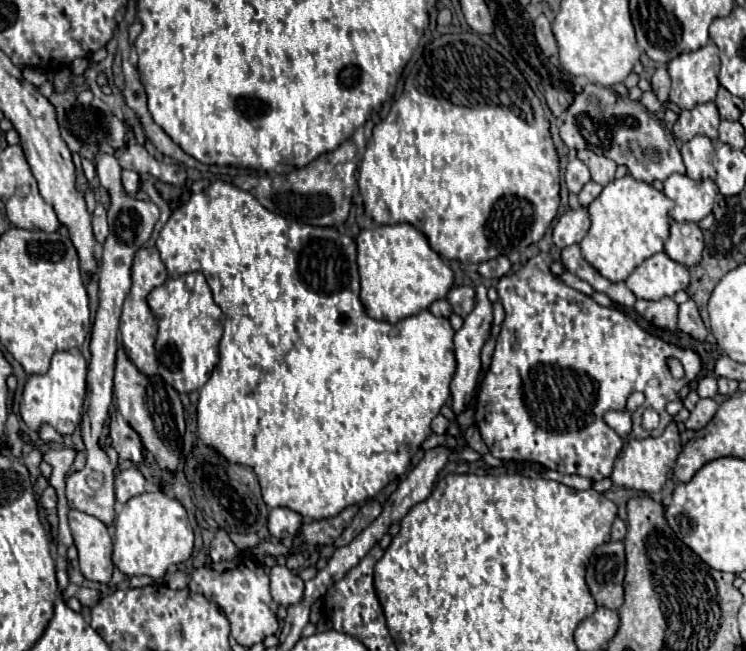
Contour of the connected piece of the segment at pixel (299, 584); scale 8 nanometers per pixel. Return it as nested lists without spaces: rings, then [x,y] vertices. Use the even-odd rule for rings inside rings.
[[[275,565],[271,569],[271,597],[277,605],[289,607],[303,599],[303,581],[301,577],[293,575],[287,567]]]

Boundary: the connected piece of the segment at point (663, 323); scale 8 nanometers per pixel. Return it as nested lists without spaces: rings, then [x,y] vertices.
[[[663,297],[659,301],[639,299],[635,303],[635,311],[657,327],[677,329],[677,303],[671,297]]]

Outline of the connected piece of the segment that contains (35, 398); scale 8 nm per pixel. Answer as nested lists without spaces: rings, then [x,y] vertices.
[[[57,351],[51,359],[51,367],[43,375],[31,375],[23,389],[19,413],[31,431],[39,431],[43,423],[55,427],[63,435],[73,435],[81,421],[81,407],[85,399],[87,361],[79,351]]]

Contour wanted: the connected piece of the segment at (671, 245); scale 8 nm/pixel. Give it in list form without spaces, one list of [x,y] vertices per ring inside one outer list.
[[[671,223],[671,237],[665,243],[665,253],[669,259],[695,267],[703,255],[703,231],[697,223]]]

